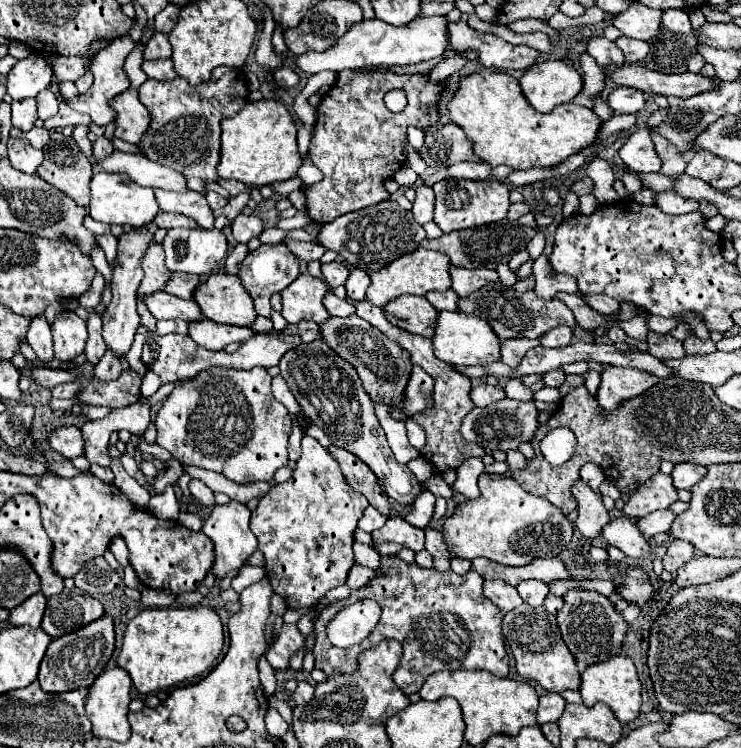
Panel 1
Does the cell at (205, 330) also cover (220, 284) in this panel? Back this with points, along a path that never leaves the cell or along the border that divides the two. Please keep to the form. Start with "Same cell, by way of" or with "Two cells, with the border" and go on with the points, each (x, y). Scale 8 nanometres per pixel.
Two cells, with the border (205, 318), (209, 319), (210, 321), (214, 321), (214, 323), (220, 325), (233, 325), (240, 327), (250, 326)

